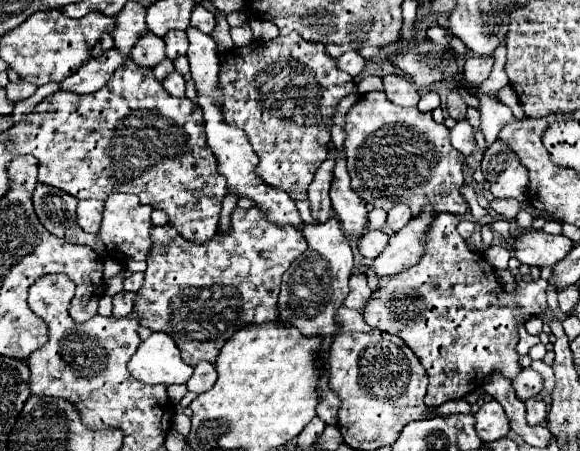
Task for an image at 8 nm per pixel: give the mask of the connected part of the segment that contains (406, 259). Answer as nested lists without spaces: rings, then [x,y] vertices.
[[[430,205],[416,217],[412,219],[404,229],[400,229],[394,237],[390,237],[390,245],[378,255],[372,265],[366,267],[364,275],[368,275],[368,269],[376,273],[376,277],[386,277],[386,275],[398,275],[410,265],[416,265],[422,257],[422,237],[424,231],[430,227],[434,221],[434,209]]]

